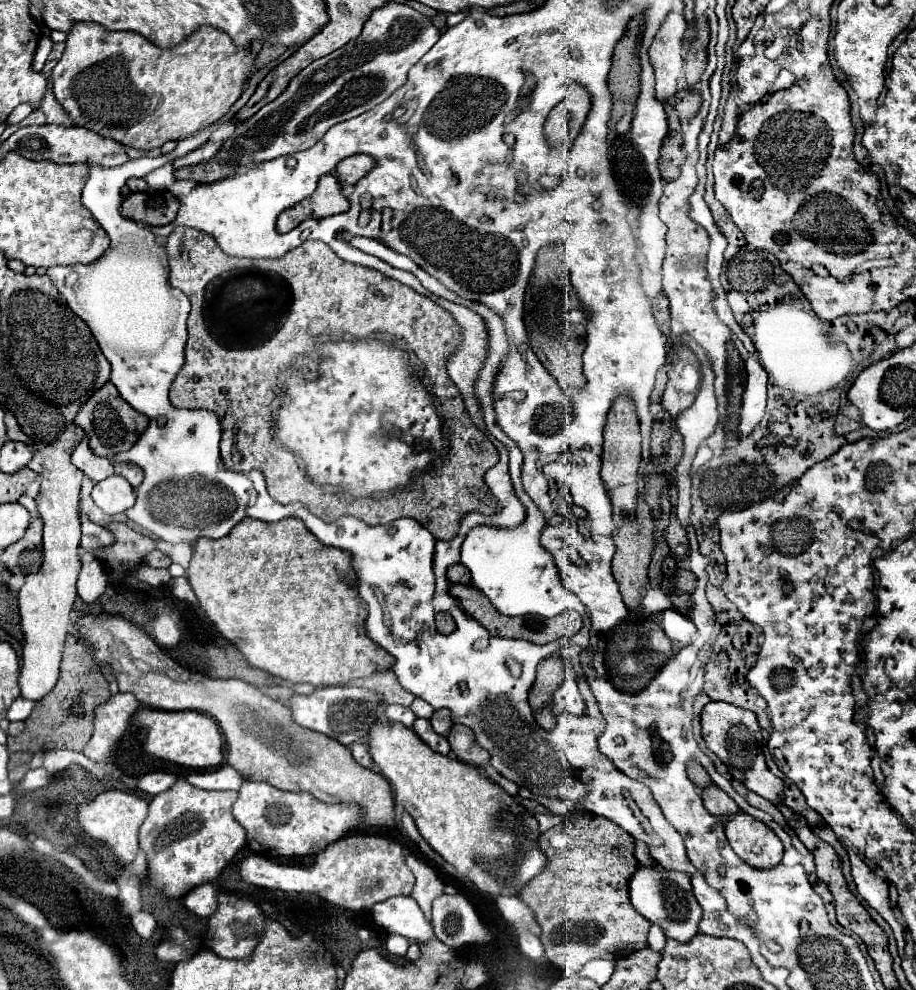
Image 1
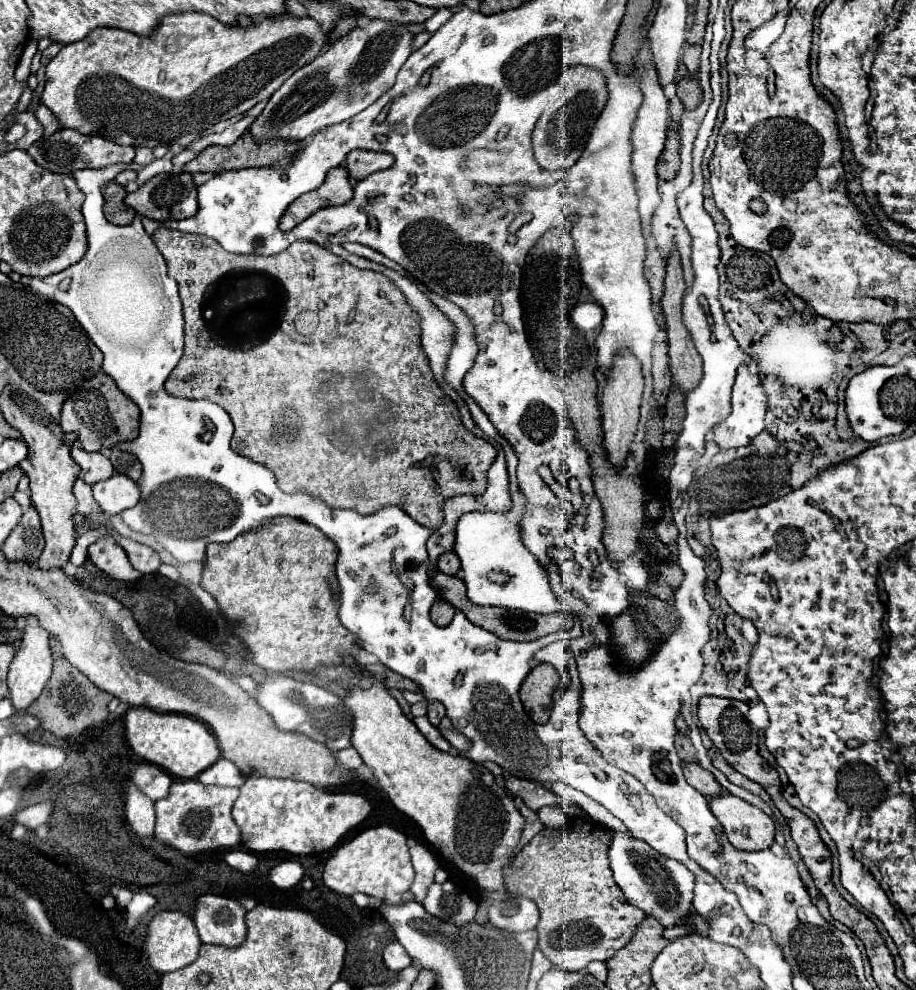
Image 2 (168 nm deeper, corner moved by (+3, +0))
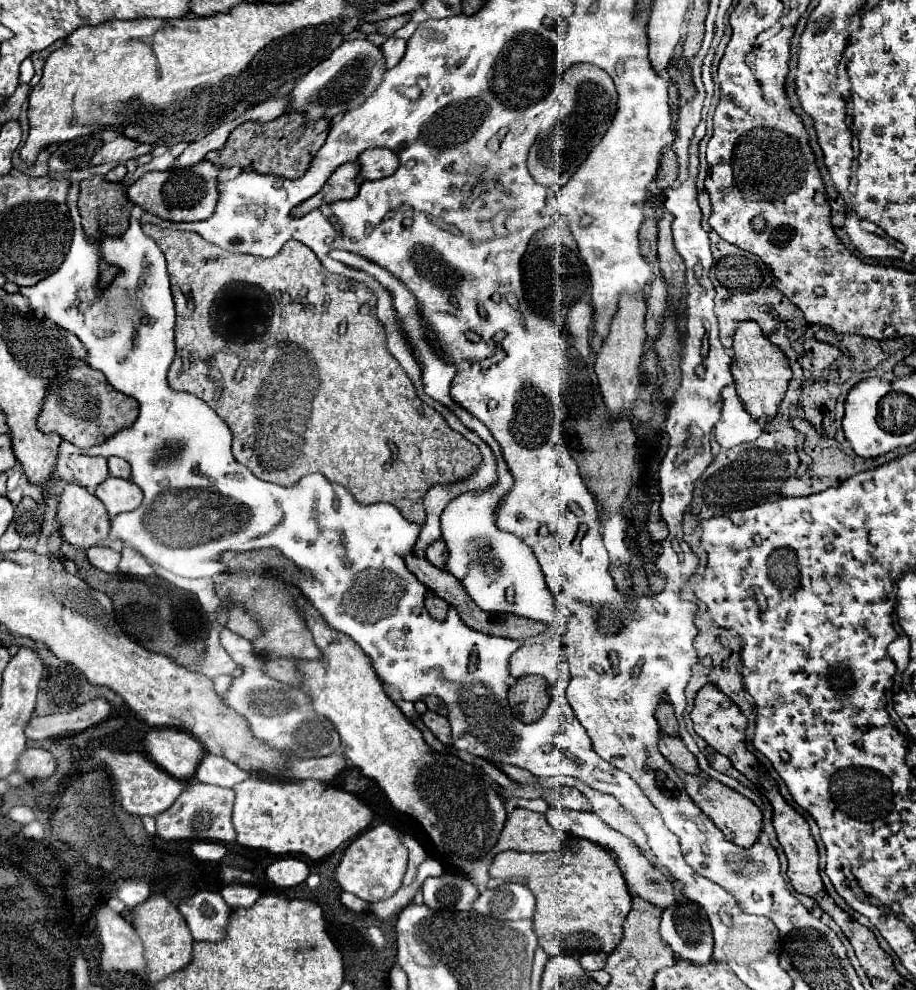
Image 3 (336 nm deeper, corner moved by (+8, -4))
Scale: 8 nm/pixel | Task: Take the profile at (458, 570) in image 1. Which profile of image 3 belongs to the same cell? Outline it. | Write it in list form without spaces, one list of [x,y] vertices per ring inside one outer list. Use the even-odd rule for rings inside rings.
[[[439,539],[439,541],[433,541],[427,549],[425,549],[425,557],[433,563],[433,565],[437,565],[437,567],[445,567],[445,563],[447,563],[447,547],[445,547],[445,541],[443,539]]]

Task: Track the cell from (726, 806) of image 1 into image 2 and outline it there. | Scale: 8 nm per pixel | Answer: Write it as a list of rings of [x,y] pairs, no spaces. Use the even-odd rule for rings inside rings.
[[[684,763],[682,769],[684,769],[686,781],[688,781],[696,791],[700,791],[702,795],[712,797],[712,795],[722,795],[722,793],[724,793],[724,789],[722,789],[720,783],[714,779],[714,775],[708,773],[706,769],[702,769],[698,763]]]

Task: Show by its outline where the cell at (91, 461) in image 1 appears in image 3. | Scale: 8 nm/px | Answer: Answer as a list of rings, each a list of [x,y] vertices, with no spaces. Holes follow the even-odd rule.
[[[71,455],[69,467],[73,471],[75,483],[85,489],[95,489],[109,477],[107,459],[105,457],[85,457],[85,455]]]

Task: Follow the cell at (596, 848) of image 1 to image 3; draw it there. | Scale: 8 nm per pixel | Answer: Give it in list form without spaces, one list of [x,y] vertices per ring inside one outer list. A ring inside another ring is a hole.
[[[573,839],[573,843],[559,853],[505,851],[493,859],[489,875],[513,881],[527,879],[527,887],[537,899],[533,927],[549,957],[569,955],[577,959],[585,971],[605,967],[607,955],[621,941],[621,927],[625,915],[631,911],[631,895],[617,863],[613,863],[597,843]]]

